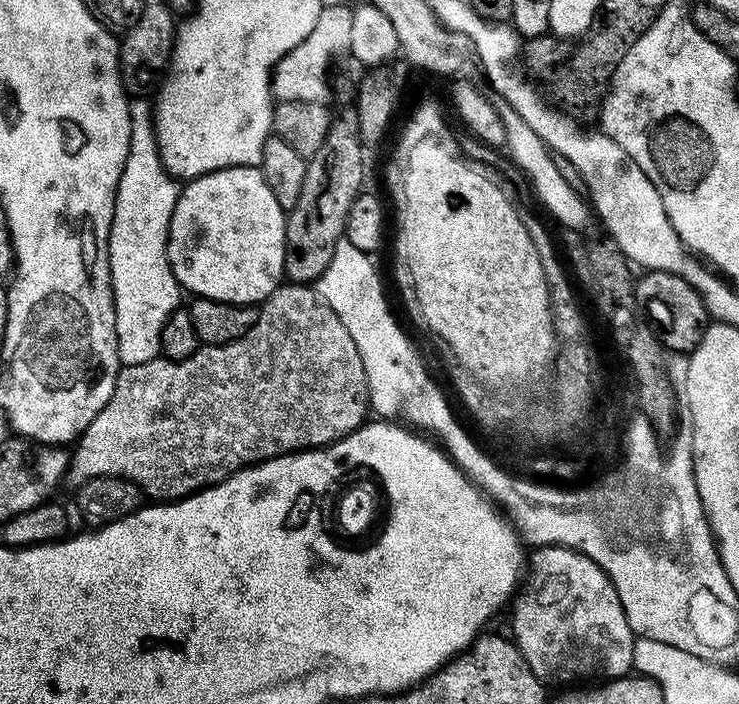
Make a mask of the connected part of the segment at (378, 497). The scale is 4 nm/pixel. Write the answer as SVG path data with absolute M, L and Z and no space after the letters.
M347 464L329 471L314 494L314 506L320 508L322 534L336 541L339 552L349 552L352 556L372 552L372 548L388 536L388 524L392 524L392 492L388 492L388 480L384 480L380 468L372 468L372 464Z

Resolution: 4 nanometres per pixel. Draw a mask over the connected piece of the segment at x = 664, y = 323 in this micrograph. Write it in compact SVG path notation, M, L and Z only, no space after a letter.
M648 270L643 275L641 280L639 277L635 281L634 299L642 309L649 325L654 329L657 340L669 353L692 353L710 323L710 317L702 298L694 290L694 286L690 286L690 282L686 282L680 276L675 276L672 272Z

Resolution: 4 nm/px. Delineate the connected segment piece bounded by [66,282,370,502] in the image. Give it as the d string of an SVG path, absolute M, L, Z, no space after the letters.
M291 282L281 283L280 287L275 288L272 295L259 305L259 310L260 316L254 322L254 326L250 326L250 330L246 330L246 334L242 334L242 338L234 342L201 346L196 349L195 354L185 360L157 358L150 362L121 367L114 386L114 394L110 394L110 402L102 406L98 418L94 418L94 422L86 426L86 430L71 449L67 483L79 486L99 476L121 476L122 479L137 484L149 501L181 500L183 496L190 496L193 492L201 492L203 488L221 484L226 477L242 471L243 468L249 468L251 464L260 464L264 460L273 460L291 452L306 452L309 448L324 448L335 440L349 436L365 423L367 416L364 415L369 415L370 405L362 354L358 354L358 346L354 346L354 338L350 338L338 314L334 314L334 310L330 310L330 306L324 303L311 287Z

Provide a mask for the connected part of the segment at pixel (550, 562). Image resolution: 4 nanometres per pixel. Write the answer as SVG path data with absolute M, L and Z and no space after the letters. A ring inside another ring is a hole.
M540 546L533 552L536 553L533 556L531 553L526 564L526 579L514 597L516 609L512 612L510 631L530 670L548 686L555 680L560 684L567 680L607 682L629 675L633 671L632 654L637 637L626 622L626 610L622 610L622 602L618 602L618 590L614 590L610 578L589 556L572 548Z

